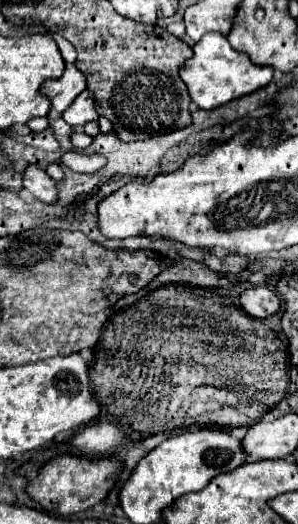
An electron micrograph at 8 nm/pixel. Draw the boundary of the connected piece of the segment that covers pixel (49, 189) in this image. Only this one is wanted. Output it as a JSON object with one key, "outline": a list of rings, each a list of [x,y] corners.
{"outline":[[[28,167],[24,173],[24,187],[40,201],[48,203],[48,205],[56,205],[58,203],[58,189],[56,189],[56,181],[42,169],[38,167]]]}

